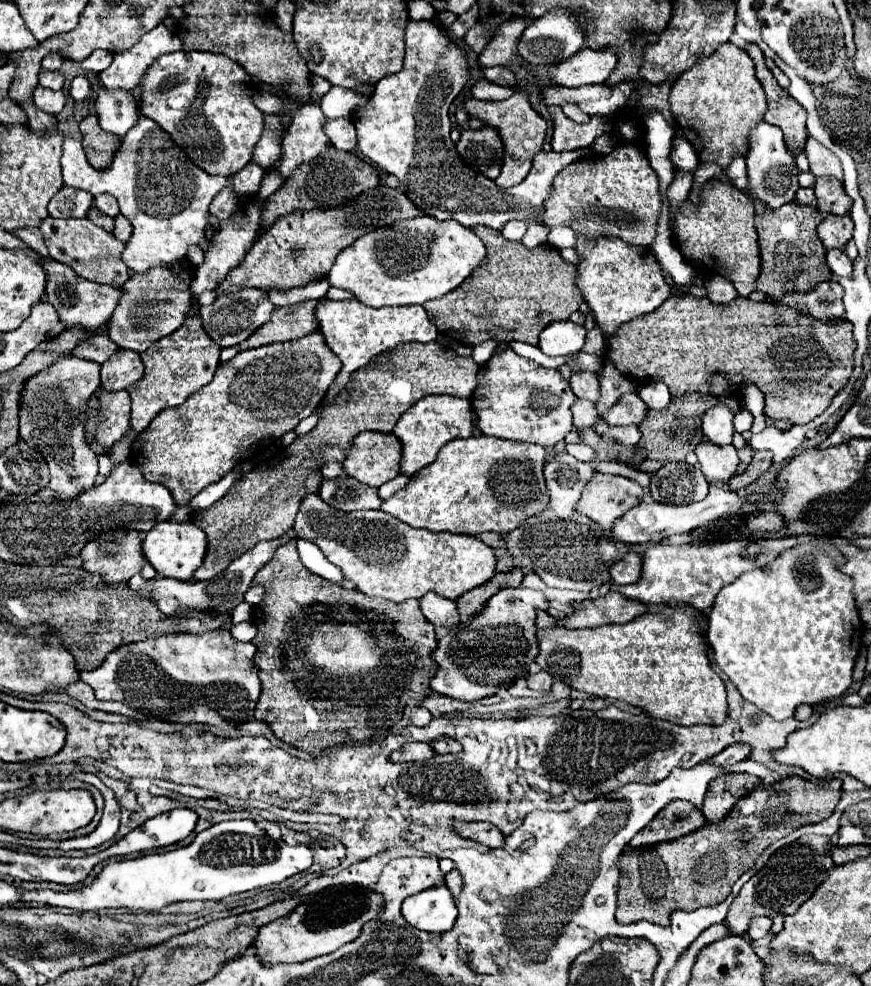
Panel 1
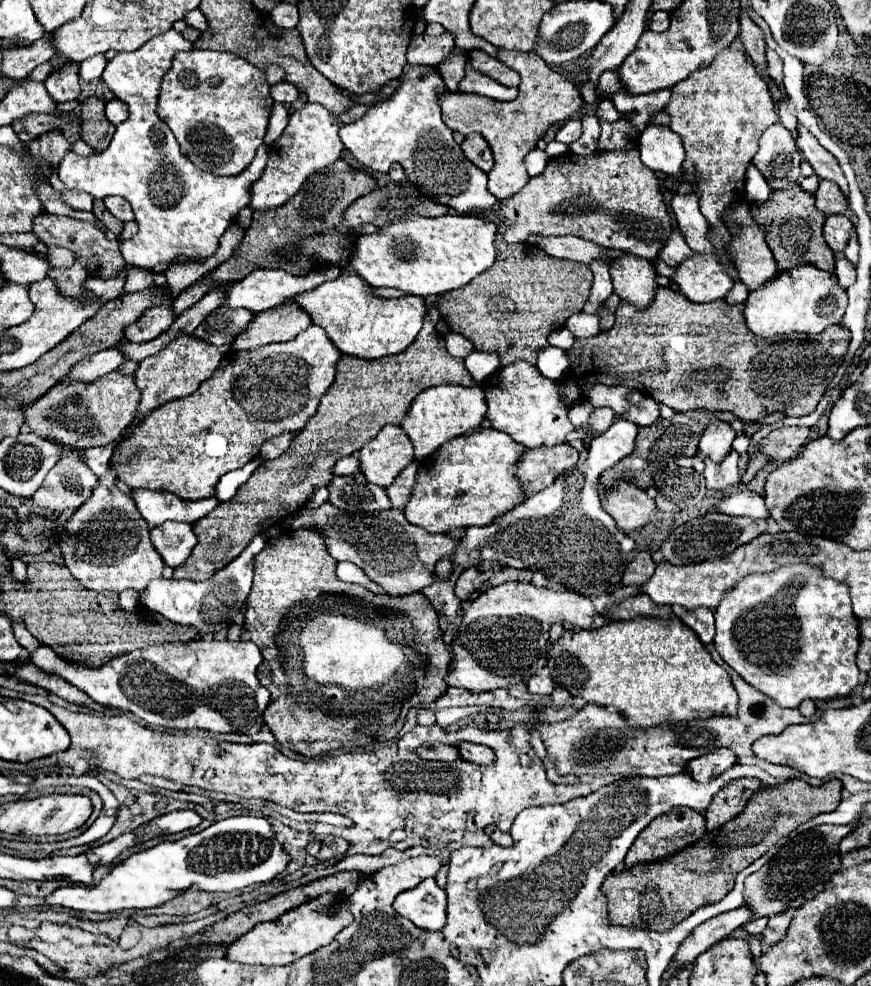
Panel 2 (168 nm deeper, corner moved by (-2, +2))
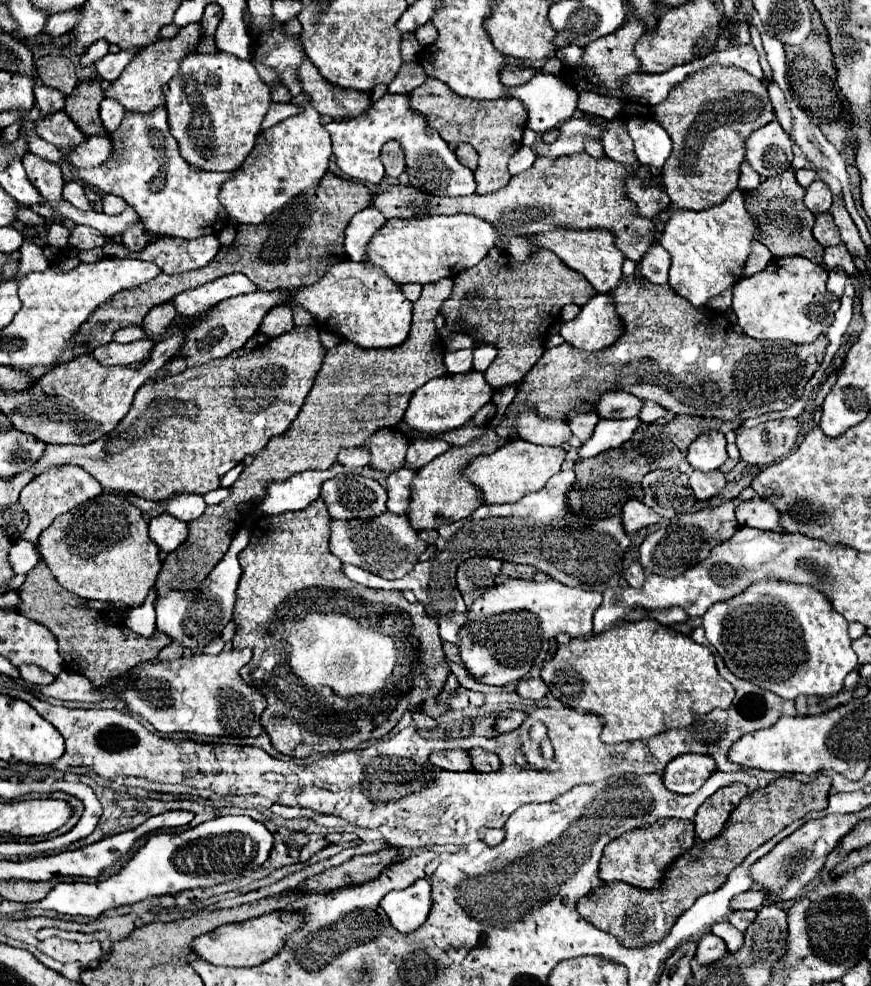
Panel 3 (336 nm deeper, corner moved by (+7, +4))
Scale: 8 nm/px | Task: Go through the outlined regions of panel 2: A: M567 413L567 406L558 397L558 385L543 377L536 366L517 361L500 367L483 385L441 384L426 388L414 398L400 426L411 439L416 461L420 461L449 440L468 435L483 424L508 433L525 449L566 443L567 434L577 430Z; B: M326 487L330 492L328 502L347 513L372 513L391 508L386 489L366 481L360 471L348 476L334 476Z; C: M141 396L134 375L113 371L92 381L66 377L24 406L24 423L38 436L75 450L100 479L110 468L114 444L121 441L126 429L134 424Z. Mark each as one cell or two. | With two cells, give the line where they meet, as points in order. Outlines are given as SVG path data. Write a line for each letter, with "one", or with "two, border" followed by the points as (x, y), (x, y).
A: two, border (483, 385), (482, 388), (487, 404), (486, 413), (483, 418), (484, 424)
B: one
C: two, border (113, 445), (89, 446), (79, 448), (76, 451)

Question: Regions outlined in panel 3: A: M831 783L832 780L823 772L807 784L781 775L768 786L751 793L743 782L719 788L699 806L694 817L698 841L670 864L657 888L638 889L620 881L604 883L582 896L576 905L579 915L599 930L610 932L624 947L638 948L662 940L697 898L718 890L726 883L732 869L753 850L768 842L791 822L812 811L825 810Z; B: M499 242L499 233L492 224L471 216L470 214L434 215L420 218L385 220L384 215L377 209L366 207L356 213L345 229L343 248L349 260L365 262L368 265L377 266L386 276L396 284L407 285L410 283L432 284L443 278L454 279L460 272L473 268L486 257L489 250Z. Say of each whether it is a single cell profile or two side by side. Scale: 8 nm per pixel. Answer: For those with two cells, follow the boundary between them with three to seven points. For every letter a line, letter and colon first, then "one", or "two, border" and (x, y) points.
A: two, border (749, 793), (729, 814), (721, 830), (714, 837), (707, 841), (698, 840)
B: two, border (387, 221), (367, 242), (363, 260)

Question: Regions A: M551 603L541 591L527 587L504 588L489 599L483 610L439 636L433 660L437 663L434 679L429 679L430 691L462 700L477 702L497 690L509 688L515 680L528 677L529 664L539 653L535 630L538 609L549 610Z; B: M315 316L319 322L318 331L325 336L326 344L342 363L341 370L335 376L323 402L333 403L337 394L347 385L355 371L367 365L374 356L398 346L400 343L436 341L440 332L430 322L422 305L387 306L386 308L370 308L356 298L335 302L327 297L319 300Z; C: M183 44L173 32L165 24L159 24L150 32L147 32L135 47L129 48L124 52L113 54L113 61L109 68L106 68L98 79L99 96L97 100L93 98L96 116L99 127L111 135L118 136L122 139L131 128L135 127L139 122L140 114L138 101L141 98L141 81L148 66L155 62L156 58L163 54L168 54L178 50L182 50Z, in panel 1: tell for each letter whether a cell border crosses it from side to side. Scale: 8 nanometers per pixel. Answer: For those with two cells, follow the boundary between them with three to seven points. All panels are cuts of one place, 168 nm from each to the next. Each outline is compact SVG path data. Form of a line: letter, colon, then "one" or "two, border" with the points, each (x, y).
A: one
B: one
C: two, border (99, 84), (101, 83), (108, 89), (126, 89), (138, 100)

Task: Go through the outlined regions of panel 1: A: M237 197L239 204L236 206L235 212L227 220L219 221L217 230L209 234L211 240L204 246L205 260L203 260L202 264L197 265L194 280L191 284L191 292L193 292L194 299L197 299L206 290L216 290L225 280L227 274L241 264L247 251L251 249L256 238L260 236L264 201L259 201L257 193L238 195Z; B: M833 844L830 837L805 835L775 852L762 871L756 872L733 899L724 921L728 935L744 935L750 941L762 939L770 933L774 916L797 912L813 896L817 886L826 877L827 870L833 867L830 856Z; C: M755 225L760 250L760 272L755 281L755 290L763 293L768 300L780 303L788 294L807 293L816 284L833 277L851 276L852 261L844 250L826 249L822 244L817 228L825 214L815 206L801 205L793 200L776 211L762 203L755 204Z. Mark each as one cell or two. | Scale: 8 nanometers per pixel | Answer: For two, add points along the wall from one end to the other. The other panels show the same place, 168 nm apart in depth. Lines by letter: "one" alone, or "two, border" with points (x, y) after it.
A: one
B: two, border (771, 919), (766, 915), (756, 915), (747, 924), (744, 935)
C: two, border (826, 249), (825, 262), (833, 276)

